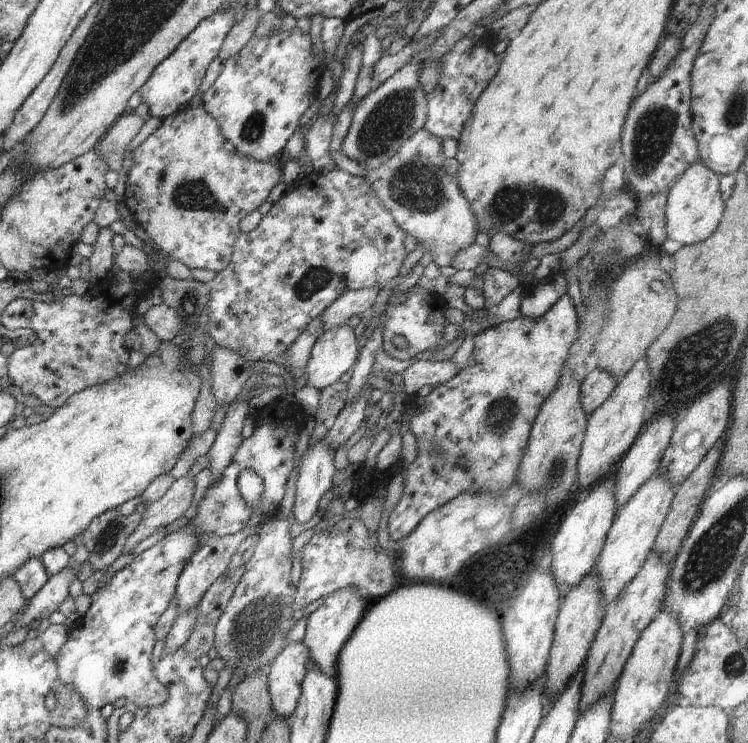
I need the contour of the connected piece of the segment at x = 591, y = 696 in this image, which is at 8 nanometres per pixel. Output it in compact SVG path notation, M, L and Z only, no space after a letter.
M652 550L634 580L620 592L620 596L616 596L616 600L612 600L605 607L602 624L592 641L584 664L584 678L580 686L581 712L588 710L600 698L611 696L636 641L654 620L656 613L663 608L669 574L670 565L664 564L660 556Z

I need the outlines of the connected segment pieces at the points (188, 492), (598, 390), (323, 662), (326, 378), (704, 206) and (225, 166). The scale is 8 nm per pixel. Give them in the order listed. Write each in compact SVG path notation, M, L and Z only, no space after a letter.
M186 475L175 480L170 490L167 490L160 500L147 504L141 514L142 523L127 536L123 554L130 554L130 550L158 528L167 527L184 516L184 512L192 504L195 488L194 479Z
M598 367L587 375L581 385L580 406L588 416L610 398L618 379L616 376L612 376L608 369Z
M346 587L329 594L322 606L309 615L302 642L308 648L313 665L318 666L322 672L328 672L336 667L342 646L350 638L352 630L360 624L368 604L369 599L365 594L357 591L355 587Z
M348 324L319 336L310 352L305 386L321 391L336 384L342 375L353 368L360 352L354 328Z
M702 161L694 162L680 175L667 194L665 228L670 240L678 242L682 247L692 246L707 239L716 230L725 207L718 184L719 176L704 166Z
M200 105L195 109L188 108L186 111L177 111L172 116L168 116L162 119L162 124L154 131L140 146L137 146L132 152L132 160L134 164L127 172L126 189L124 194L124 204L126 204L130 211L133 220L141 227L144 228L144 232L149 236L149 240L154 242L156 250L160 250L165 256L171 256L173 260L182 262L189 269L202 268L202 270L212 270L212 272L219 273L221 270L226 269L228 263L231 261L232 253L234 252L234 244L236 239L242 233L240 230L240 220L244 216L256 216L258 208L264 204L270 196L270 192L276 184L282 182L283 176L282 169L270 161L256 162L256 160L248 160L248 158L242 158L239 154L236 154L229 146L227 140L224 138L222 132L220 132L220 125L204 108L204 105Z

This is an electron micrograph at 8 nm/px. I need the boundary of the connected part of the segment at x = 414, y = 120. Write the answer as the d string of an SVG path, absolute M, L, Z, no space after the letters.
M421 54L408 60L406 66L394 73L388 80L372 89L353 110L353 118L340 152L362 167L376 170L388 162L400 147L416 132L425 128L428 104L426 93L420 84Z

